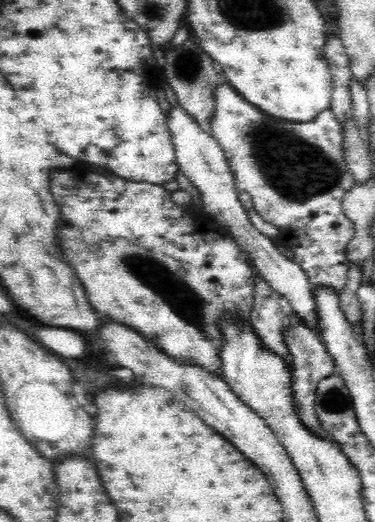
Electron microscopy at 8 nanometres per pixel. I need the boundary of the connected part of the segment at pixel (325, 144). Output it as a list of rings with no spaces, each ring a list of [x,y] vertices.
[[[219,82],[214,89],[213,97],[215,98],[215,107],[212,113],[212,120],[209,122],[209,133],[220,143],[220,147],[224,150],[224,154],[228,164],[230,165],[230,170],[234,175],[235,185],[239,193],[246,192],[252,197],[253,208],[258,214],[266,221],[270,222],[281,231],[279,239],[290,240],[290,238],[297,238],[304,242],[303,246],[294,246],[292,248],[294,252],[293,260],[296,261],[300,266],[303,267],[304,272],[308,275],[312,286],[317,287],[318,285],[328,285],[334,288],[336,293],[340,294],[346,279],[348,278],[348,265],[347,265],[347,246],[352,236],[356,234],[356,227],[354,227],[354,221],[346,217],[346,213],[343,211],[343,196],[344,193],[355,183],[352,173],[348,173],[348,167],[343,159],[343,150],[341,147],[343,141],[343,132],[341,131],[340,125],[334,111],[331,108],[325,108],[322,112],[319,112],[314,118],[308,122],[296,122],[296,121],[286,121],[279,120],[278,118],[273,118],[269,116],[268,113],[264,113],[262,109],[254,106],[254,104],[248,102],[244,99],[240,93],[236,93],[236,89],[230,86],[230,83]]]

